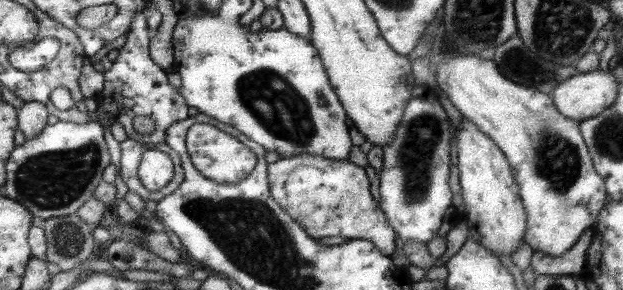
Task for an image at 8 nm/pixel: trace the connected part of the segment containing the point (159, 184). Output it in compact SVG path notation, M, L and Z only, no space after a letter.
M148 148L142 156L142 166L138 170L138 176L142 178L148 190L162 190L176 176L174 158L166 152L160 152L158 148Z

